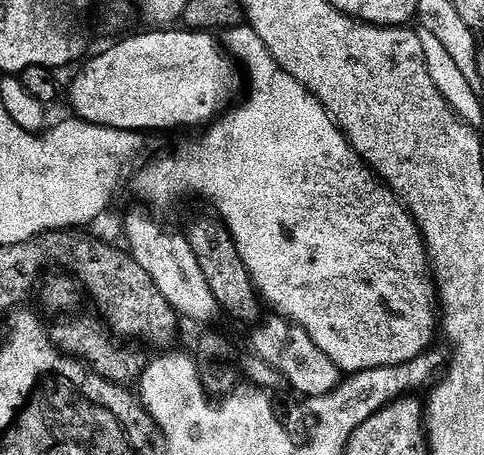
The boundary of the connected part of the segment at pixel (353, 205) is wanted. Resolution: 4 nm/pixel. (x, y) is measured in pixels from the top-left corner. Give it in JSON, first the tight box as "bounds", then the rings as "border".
{"bounds":[141,24,439,372],"border":[[[249,24],[236,26],[224,31],[223,45],[226,51],[243,67],[243,74],[247,79],[245,103],[242,106],[234,105],[226,110],[204,131],[206,134],[202,138],[193,138],[190,142],[183,143],[170,158],[161,158],[158,162],[151,163],[141,174],[141,182],[145,185],[146,192],[161,202],[173,202],[176,198],[187,197],[188,194],[194,194],[195,197],[210,202],[218,210],[214,211],[224,222],[225,227],[229,230],[229,235],[235,240],[235,244],[239,248],[239,256],[243,260],[247,272],[253,278],[253,285],[256,286],[258,294],[268,305],[270,302],[277,309],[274,311],[280,317],[288,318],[290,322],[302,326],[307,332],[307,336],[311,336],[311,340],[315,340],[315,344],[319,348],[323,348],[323,352],[327,352],[327,356],[331,356],[331,360],[343,372],[374,370],[384,366],[398,366],[404,362],[415,360],[434,345],[433,337],[438,337],[439,299],[429,252],[425,249],[425,237],[421,235],[421,229],[417,226],[413,215],[406,210],[405,203],[358,156],[345,133],[333,121],[333,117],[322,106],[319,99],[314,94],[310,94],[307,87],[299,84],[299,80],[292,78],[277,63],[267,48],[267,44],[259,36],[259,32],[253,30]]]}

